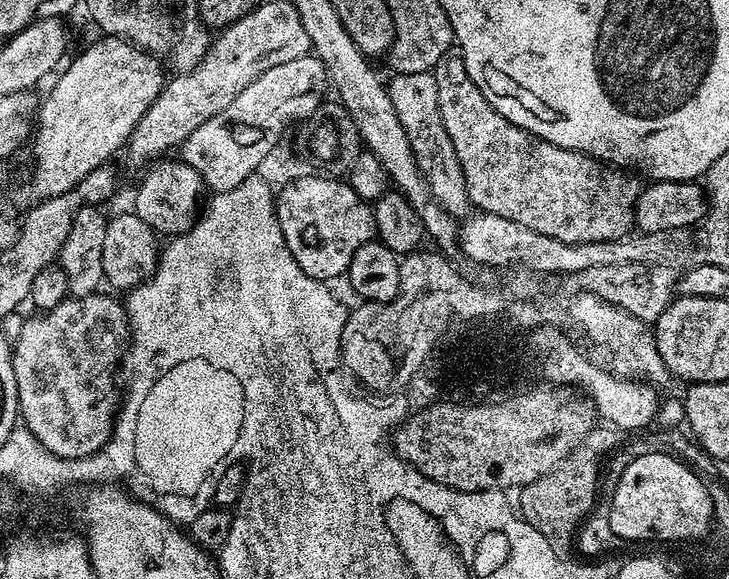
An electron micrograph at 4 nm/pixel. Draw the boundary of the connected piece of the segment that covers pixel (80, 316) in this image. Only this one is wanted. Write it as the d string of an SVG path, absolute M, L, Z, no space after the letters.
M93 294L91 296L72 296L71 298L65 298L60 305L43 314L33 315L33 320L25 319L21 326L21 334L14 340L14 347L12 349L12 365L14 366L14 378L18 382L18 398L20 399L20 415L19 419L22 421L23 427L30 430L30 434L34 434L34 438L38 438L38 442L42 442L42 446L46 446L46 450L50 454L54 454L58 458L66 458L67 460L77 460L78 458L86 458L92 456L98 449L103 448L105 442L112 437L112 427L115 426L116 415L118 411L118 396L116 398L116 376L118 380L118 369L122 364L122 357L127 349L128 341L130 339L130 329L128 326L128 314L123 303L120 304L112 296L100 296L101 294Z

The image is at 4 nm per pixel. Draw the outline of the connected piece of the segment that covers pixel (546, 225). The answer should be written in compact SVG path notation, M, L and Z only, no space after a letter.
M448 51L436 64L434 75L438 82L438 110L442 114L442 126L446 126L450 142L454 142L466 182L468 203L473 209L508 218L529 230L570 244L623 240L633 231L636 203L642 187L639 175L595 160L584 152L566 150L539 140L534 134L514 126L514 122L502 118L502 114L486 102L482 90L474 86L459 51Z

